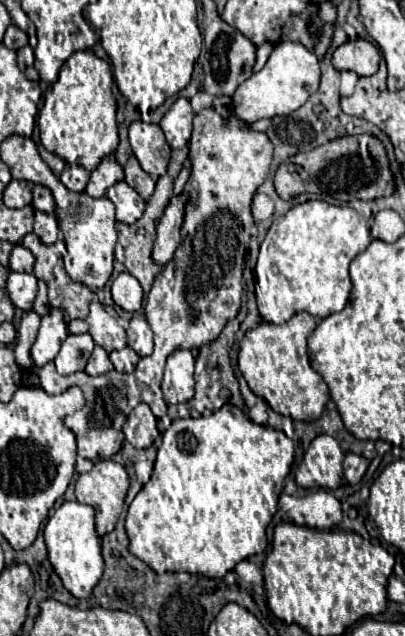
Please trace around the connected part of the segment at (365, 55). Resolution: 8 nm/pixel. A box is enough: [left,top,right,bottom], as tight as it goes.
[333,39,381,77]

